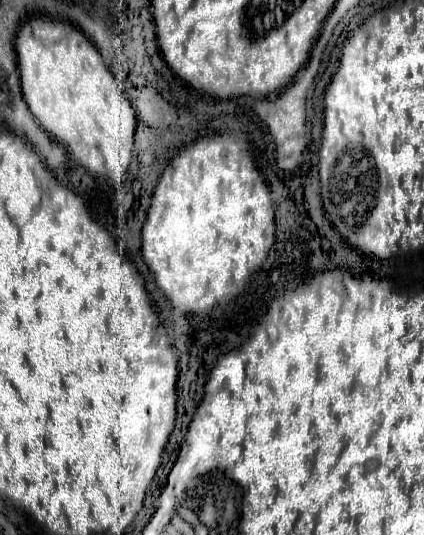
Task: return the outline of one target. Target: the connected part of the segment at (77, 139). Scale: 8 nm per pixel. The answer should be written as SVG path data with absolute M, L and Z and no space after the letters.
M32 19L32 25L28 27L30 31L18 31L16 39L20 85L26 105L30 107L38 125L46 129L46 133L50 133L56 143L64 145L74 161L80 163L90 175L94 175L96 179L104 179L112 185L120 185L126 179L134 157L136 111L128 95L82 31L50 19Z

